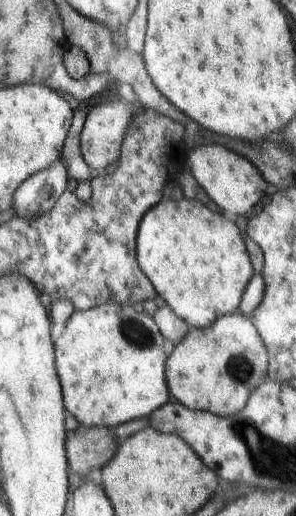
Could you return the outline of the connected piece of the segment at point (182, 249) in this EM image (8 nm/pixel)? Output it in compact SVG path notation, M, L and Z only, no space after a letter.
M182 198L179 202L166 199L161 204L149 210L142 223L143 230L139 230L138 260L142 270L154 283L158 294L179 314L179 318L192 327L211 326L217 318L234 314L247 284L255 274L239 228L235 230L233 222L223 218L221 213L213 214L210 206L196 199Z

